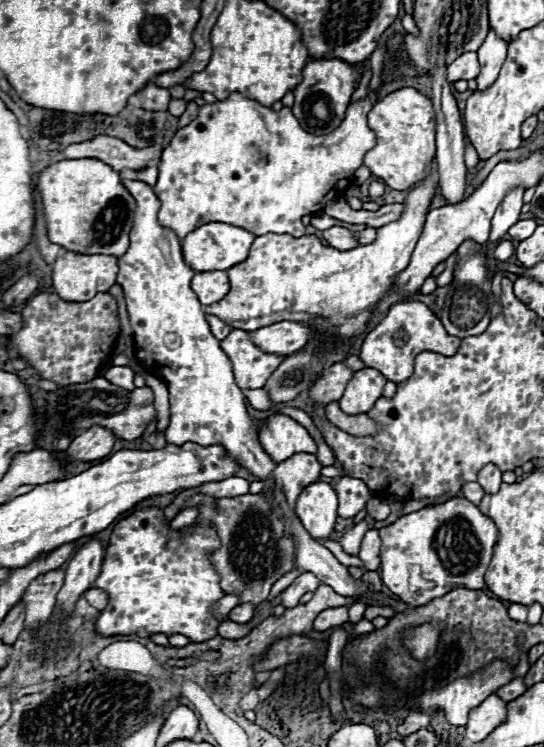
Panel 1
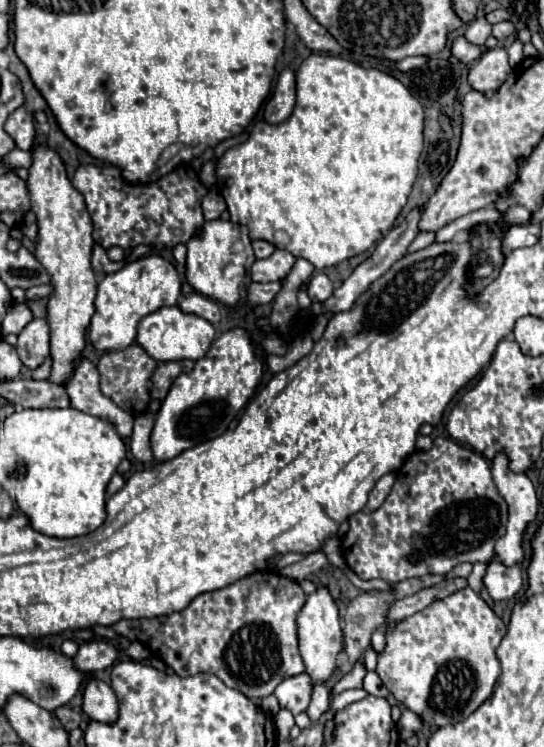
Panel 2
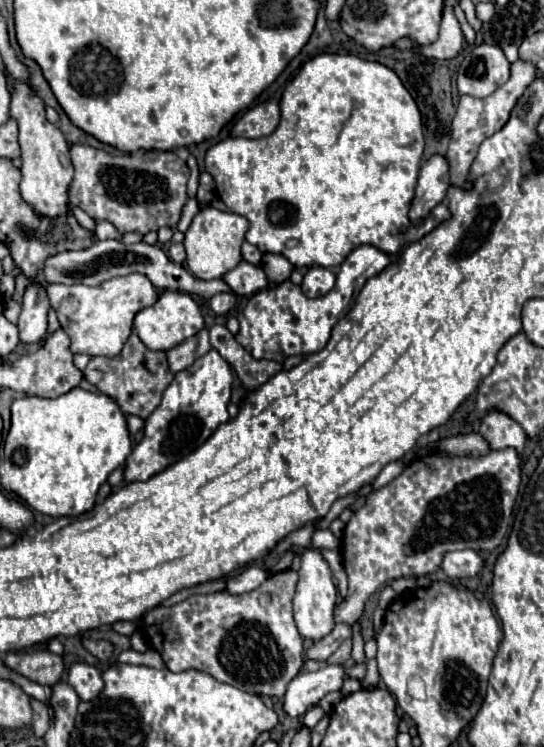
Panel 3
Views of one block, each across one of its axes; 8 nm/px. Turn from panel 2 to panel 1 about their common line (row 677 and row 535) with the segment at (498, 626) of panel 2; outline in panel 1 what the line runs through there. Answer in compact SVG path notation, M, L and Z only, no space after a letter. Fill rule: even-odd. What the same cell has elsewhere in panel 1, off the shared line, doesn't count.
M452 498L444 504L438 506L426 506L418 512L406 514L402 518L398 518L394 524L386 526L380 530L380 538L382 538L382 550L380 550L380 570L382 570L382 582L406 604L410 606L422 606L432 602L434 598L440 598L444 594L448 594L448 588L460 586L460 588L468 588L468 590L480 590L484 588L484 572L492 560L494 554L494 546L498 542L498 528L494 526L494 522L484 516L472 502L468 502L466 498ZM410 566L420 566L420 574L424 580L434 582L436 586L430 590L420 590L416 586L412 586L408 582L408 568Z

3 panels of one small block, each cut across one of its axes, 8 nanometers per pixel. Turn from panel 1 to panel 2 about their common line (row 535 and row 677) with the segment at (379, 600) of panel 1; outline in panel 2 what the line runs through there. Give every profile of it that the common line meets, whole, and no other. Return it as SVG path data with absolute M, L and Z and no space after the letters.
M298 674L298 676L286 678L274 690L274 696L278 698L280 706L290 710L294 716L298 716L300 712L306 710L306 706L310 702L310 694L312 694L312 686L310 686L308 674Z

